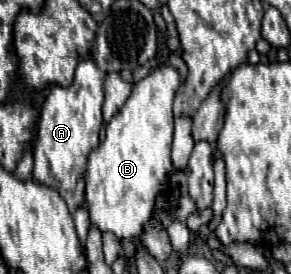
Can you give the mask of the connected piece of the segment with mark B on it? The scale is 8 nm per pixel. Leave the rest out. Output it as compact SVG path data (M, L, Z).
M172 67L156 69L138 81L124 107L108 123L102 143L88 155L82 207L88 211L90 227L98 227L102 233L114 233L122 241L140 235L150 221L156 195L162 193L172 173L172 101L178 85L180 75Z

